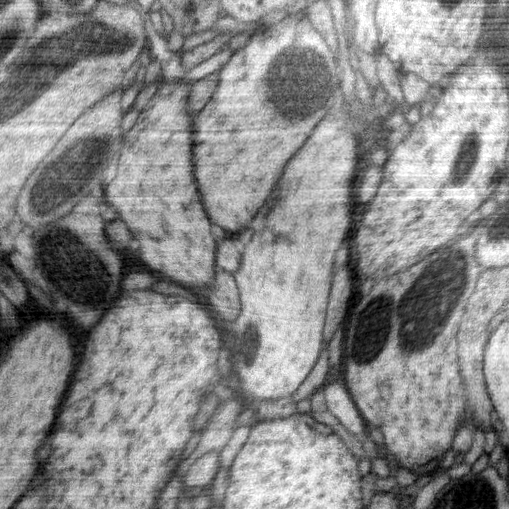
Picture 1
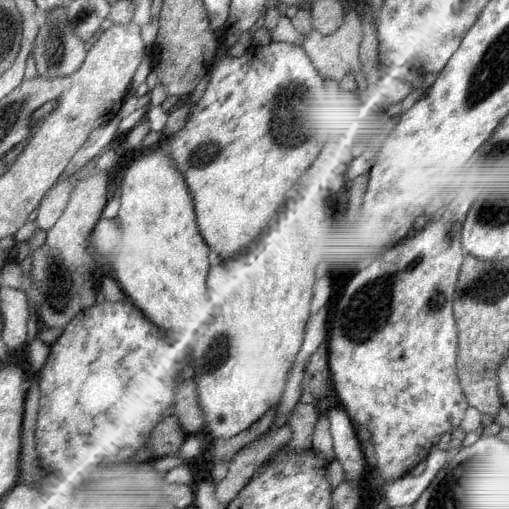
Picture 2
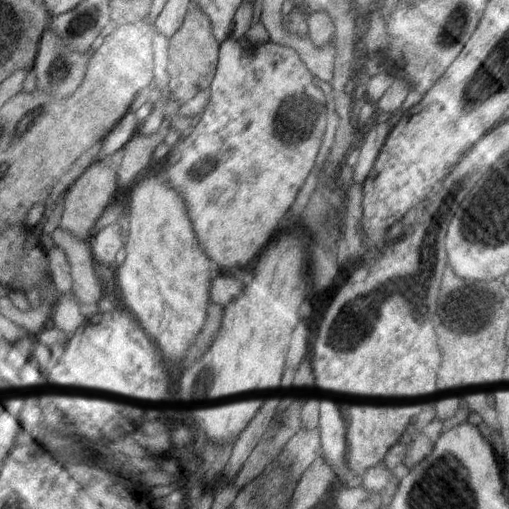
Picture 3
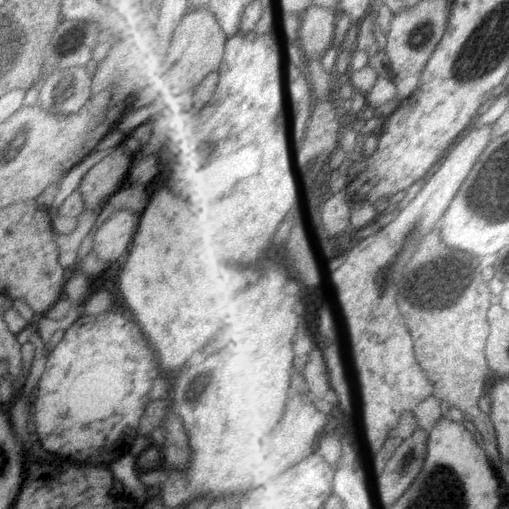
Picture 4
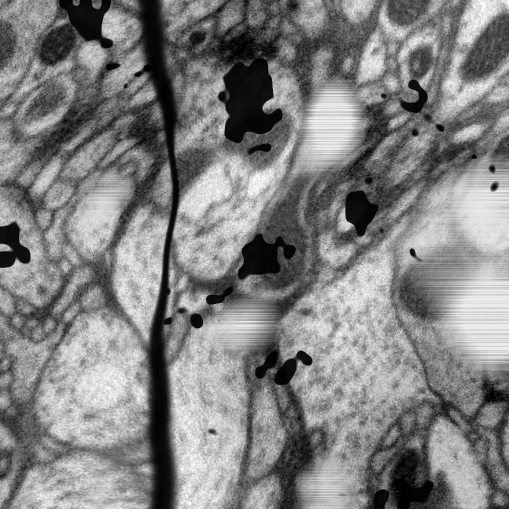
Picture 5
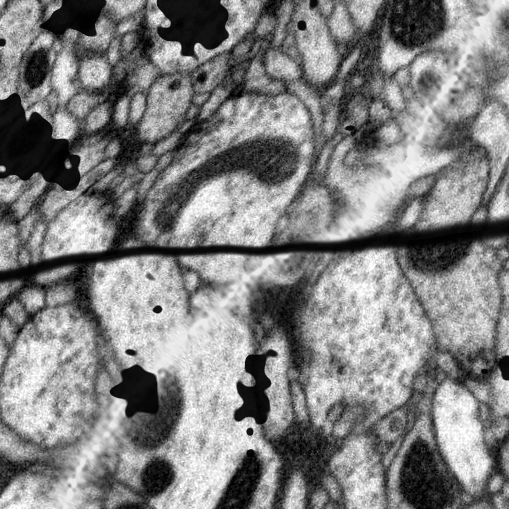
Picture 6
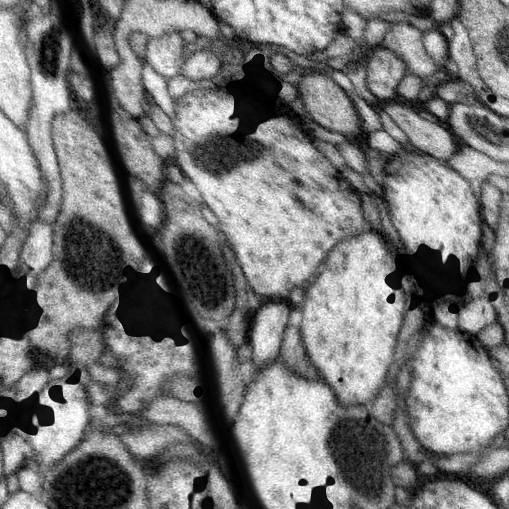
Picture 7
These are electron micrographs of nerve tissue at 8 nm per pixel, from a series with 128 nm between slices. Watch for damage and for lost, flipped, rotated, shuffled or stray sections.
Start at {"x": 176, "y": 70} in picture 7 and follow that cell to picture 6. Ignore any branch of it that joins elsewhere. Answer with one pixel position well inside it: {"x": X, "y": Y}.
{"x": 320, "y": 59}

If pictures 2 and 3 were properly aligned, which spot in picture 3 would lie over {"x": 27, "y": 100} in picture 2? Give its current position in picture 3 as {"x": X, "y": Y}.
{"x": 34, "y": 99}

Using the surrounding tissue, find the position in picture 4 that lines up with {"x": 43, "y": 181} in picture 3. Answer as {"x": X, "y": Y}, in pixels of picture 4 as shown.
{"x": 59, "y": 176}

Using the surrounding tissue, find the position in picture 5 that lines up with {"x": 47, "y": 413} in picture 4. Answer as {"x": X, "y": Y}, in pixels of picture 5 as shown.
{"x": 57, "y": 401}

